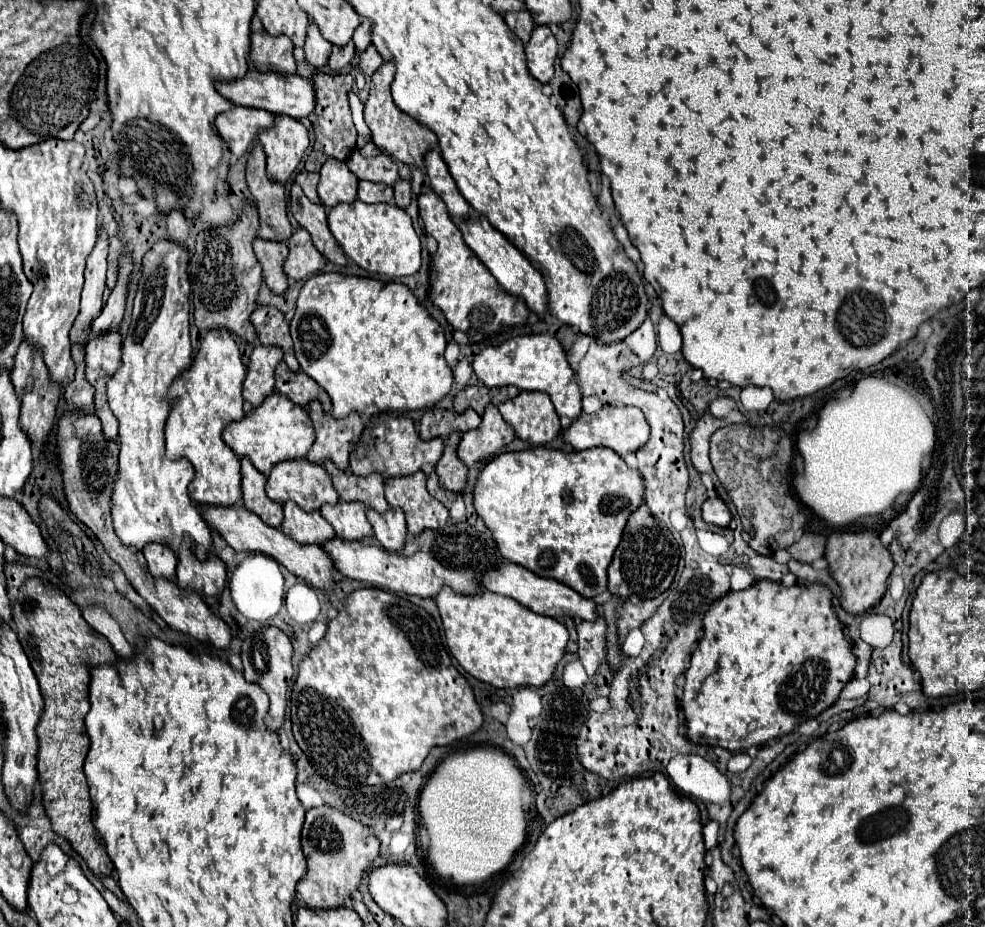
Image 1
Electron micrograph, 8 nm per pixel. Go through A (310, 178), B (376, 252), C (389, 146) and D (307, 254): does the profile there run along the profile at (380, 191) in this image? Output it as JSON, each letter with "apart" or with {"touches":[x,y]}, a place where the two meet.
{"A":"apart","B":{"touches":[374,203]},"C":"apart","D":"apart"}

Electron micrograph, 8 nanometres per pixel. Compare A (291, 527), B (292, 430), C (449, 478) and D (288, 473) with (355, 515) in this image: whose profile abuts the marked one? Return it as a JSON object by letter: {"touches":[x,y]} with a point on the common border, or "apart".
{"A":{"touches":[327,521]},"B":"apart","C":"apart","D":{"touches":[328,503]}}

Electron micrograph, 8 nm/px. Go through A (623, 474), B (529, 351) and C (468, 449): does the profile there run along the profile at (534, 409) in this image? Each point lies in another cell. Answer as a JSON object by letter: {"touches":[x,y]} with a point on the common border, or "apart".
{"A":{"touches":[538,446]},"B":{"touches":[548,395]},"C":{"touches":[506,421]}}

